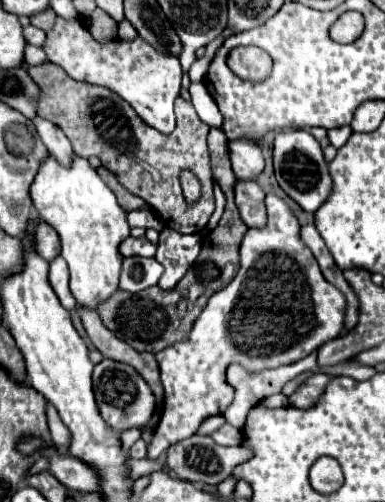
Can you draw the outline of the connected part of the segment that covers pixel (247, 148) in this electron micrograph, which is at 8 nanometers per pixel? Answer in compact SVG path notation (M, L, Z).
M253 139L229 141L229 159L237 179L257 179L263 171L263 155Z

